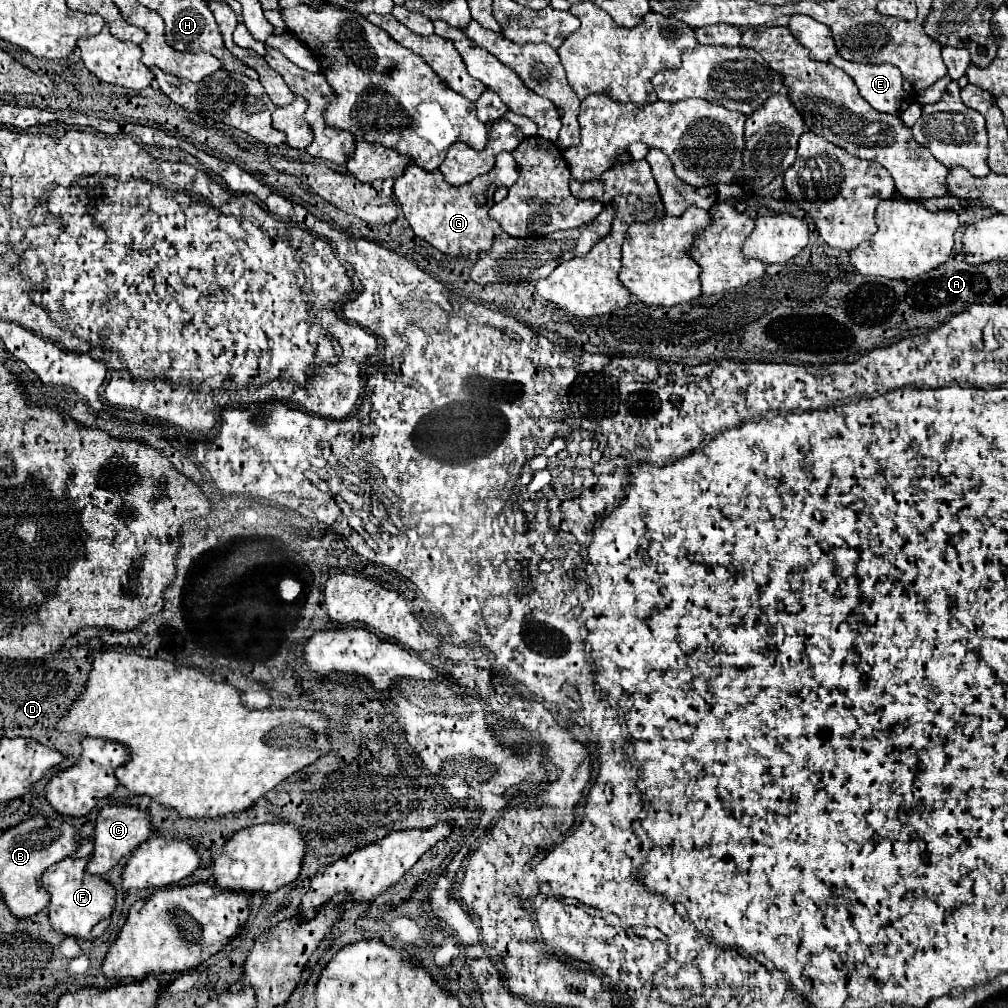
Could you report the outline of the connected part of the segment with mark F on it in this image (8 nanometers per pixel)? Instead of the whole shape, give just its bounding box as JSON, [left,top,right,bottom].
[42,858,114,940]

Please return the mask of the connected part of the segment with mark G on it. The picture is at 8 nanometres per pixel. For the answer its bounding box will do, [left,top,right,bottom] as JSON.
[394,152,519,256]

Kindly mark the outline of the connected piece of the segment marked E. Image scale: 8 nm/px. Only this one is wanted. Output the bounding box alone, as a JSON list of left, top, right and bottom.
[830,54,910,116]

